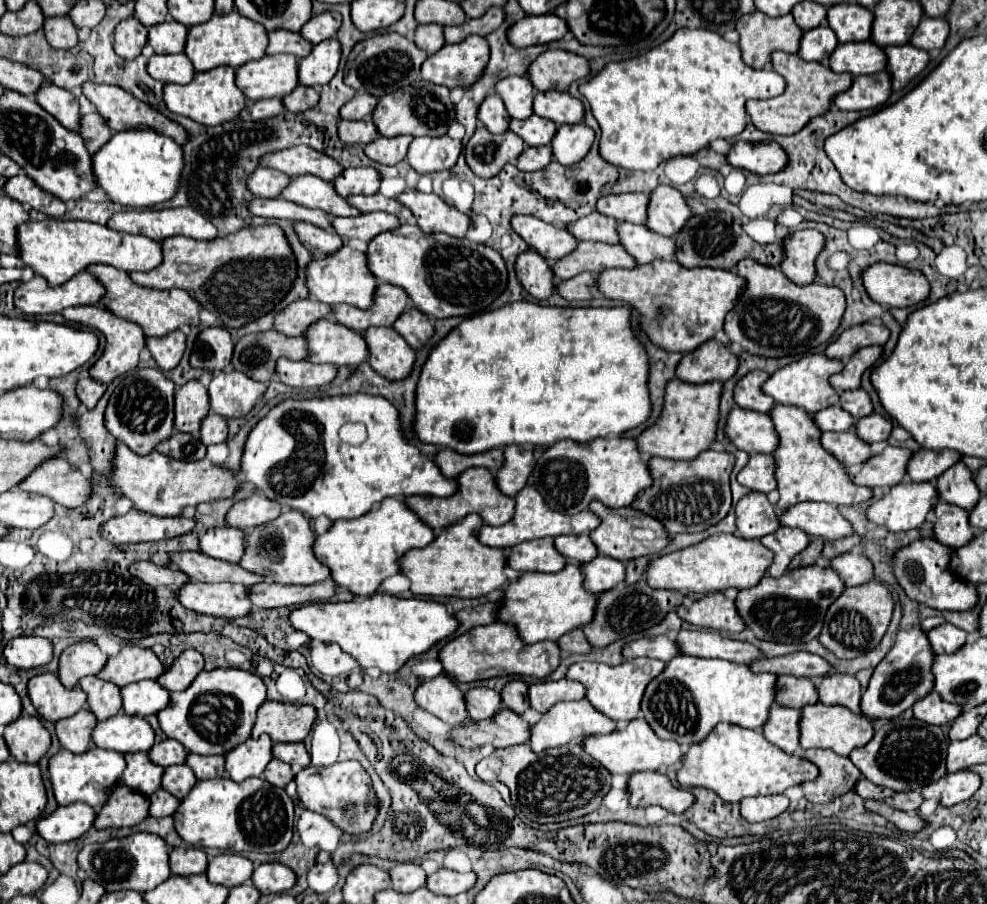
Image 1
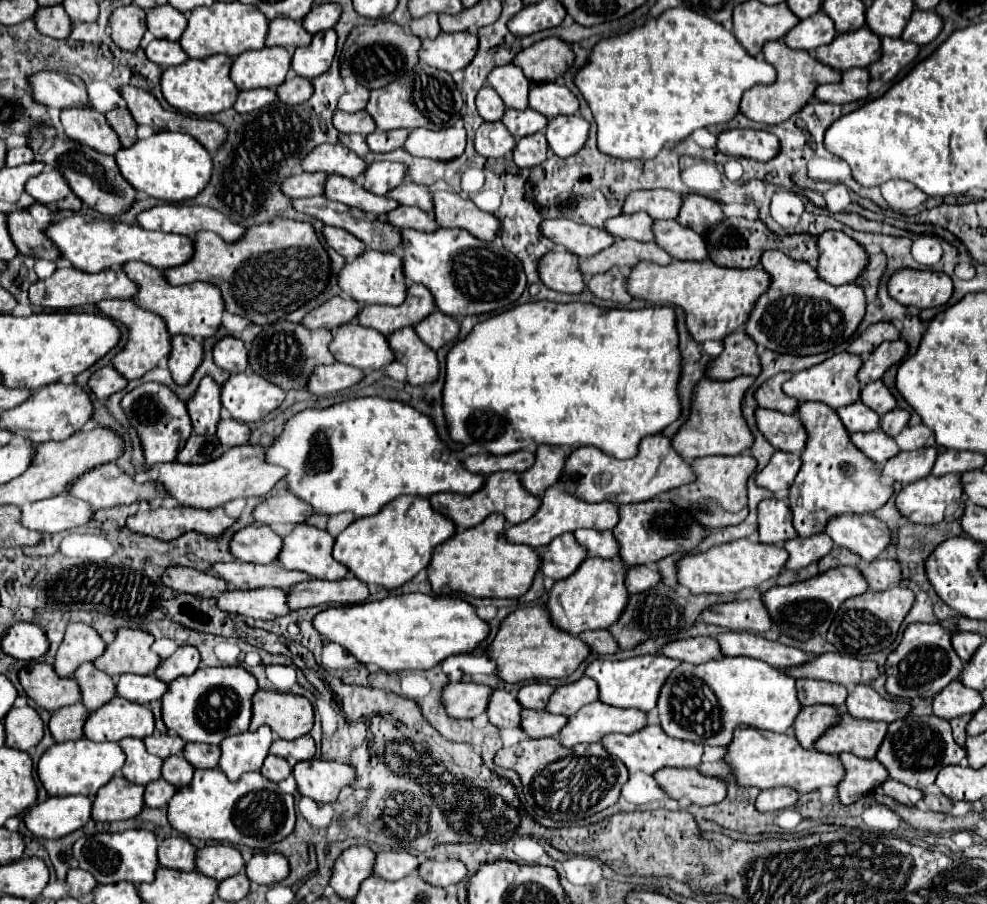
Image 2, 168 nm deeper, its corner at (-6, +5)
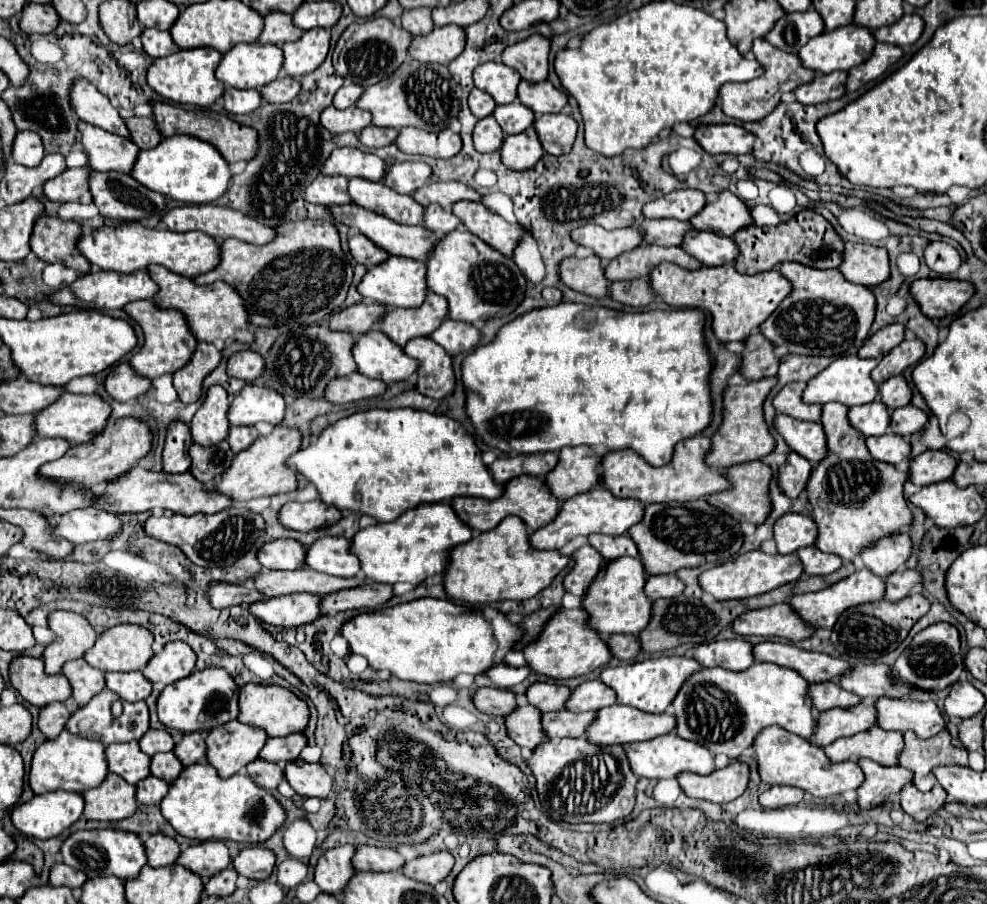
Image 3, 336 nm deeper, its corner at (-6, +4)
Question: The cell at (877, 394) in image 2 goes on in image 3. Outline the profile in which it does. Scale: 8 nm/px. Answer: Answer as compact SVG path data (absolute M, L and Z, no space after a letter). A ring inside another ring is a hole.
M898 374L898 376L894 376L894 378L888 378L888 380L880 386L880 398L882 398L882 402L884 402L890 410L894 410L894 408L898 408L898 406L910 404L910 400L912 400L912 390L910 390L906 378L904 378L902 374Z

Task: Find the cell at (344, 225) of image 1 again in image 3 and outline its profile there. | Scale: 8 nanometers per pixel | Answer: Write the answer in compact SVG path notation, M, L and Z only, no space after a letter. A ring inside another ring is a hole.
M430 204L426 208L426 228L434 230L434 232L442 232L442 234L450 234L456 228L462 226L462 222L446 208L442 208L440 204Z

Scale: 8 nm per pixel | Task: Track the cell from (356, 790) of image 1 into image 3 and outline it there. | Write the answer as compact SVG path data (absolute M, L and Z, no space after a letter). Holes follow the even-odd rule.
M292 760L284 768L284 778L300 796L326 798L332 790L332 776L322 764L308 764L302 760Z

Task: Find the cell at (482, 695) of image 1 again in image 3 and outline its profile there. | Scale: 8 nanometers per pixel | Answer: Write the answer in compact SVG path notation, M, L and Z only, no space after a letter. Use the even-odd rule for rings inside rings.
M534 706L516 708L510 716L506 716L506 728L510 738L526 750L534 750L548 738L542 728L542 712Z

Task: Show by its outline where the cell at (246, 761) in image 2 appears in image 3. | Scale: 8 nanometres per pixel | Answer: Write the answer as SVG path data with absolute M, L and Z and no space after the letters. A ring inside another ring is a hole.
M230 720L230 724L212 728L206 734L206 758L220 778L228 778L244 772L246 764L258 758L266 740L268 736L260 728Z

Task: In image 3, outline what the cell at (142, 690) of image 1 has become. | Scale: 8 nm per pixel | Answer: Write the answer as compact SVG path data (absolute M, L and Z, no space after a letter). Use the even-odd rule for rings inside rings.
M108 672L106 686L120 696L120 700L132 702L132 698L148 698L150 682L144 678L142 672Z

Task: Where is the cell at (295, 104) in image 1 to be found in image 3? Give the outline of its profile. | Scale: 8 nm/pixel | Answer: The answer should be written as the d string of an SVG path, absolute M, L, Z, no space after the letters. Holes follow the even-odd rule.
M284 76L284 78L276 78L272 84L266 84L260 92L262 92L262 98L270 104L284 104L298 96L300 84L294 78Z

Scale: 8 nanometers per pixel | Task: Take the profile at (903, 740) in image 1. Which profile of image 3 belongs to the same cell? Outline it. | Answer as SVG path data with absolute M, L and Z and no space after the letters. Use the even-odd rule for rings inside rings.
M942 730L938 736L930 738L930 740L918 740L914 732L906 732L904 734L904 750L900 754L900 766L908 768L914 772L914 786L922 792L928 792L934 788L936 778L934 778L934 768L936 766L968 766L968 752L952 742L952 736L948 734L948 730Z

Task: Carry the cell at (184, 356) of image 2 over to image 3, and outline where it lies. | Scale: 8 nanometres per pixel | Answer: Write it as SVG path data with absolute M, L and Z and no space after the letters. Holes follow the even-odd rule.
M200 342L190 364L186 364L182 370L174 372L174 388L178 392L178 398L184 404L200 400L202 382L220 364L220 360L222 360L222 354L214 344Z

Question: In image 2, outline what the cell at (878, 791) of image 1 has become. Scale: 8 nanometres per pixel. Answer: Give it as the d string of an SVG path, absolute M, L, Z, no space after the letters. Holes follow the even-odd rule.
M886 779L886 783L882 783L880 787L888 797L892 797L892 799L904 803L904 805L916 805L922 799L922 791L906 787L906 785L902 785L894 779Z

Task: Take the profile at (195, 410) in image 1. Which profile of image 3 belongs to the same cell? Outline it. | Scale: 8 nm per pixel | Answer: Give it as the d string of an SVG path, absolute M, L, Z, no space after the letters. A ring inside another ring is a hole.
M212 386L206 394L202 408L194 414L190 422L190 432L196 444L214 446L228 436L228 392L222 386Z

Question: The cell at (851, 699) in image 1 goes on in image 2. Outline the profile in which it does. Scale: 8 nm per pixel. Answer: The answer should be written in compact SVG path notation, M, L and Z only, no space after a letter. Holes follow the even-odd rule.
M858 683L848 691L846 709L852 717L858 717L858 719L872 719L872 721L892 723L892 721L902 719L906 715L908 705L898 701L898 699L886 701L870 685Z

